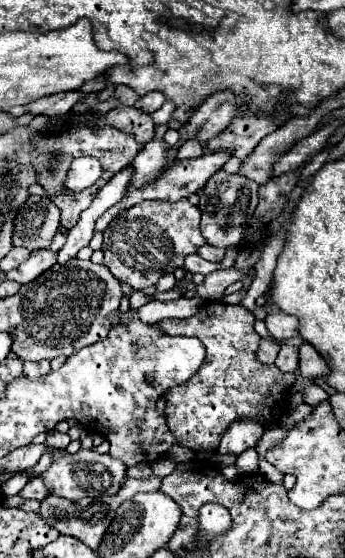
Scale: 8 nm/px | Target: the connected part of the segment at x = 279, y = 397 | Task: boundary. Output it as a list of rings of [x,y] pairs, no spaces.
[[[203,302],[199,312],[191,318],[183,318],[183,320],[175,320],[175,318],[165,318],[161,322],[157,322],[155,326],[170,336],[197,336],[205,348],[207,348],[207,356],[205,362],[201,366],[201,370],[183,386],[175,386],[163,392],[165,396],[165,418],[167,418],[167,426],[171,430],[171,434],[177,438],[177,442],[181,446],[191,448],[193,452],[201,452],[201,450],[211,450],[215,452],[219,446],[221,436],[225,434],[225,430],[229,428],[231,422],[235,420],[255,420],[255,422],[263,422],[263,426],[267,428],[267,422],[277,422],[281,416],[281,406],[287,402],[287,388],[295,382],[295,372],[283,372],[277,370],[275,364],[261,364],[257,360],[257,332],[253,330],[255,324],[255,316],[243,308],[243,306],[229,306],[225,302]]]

